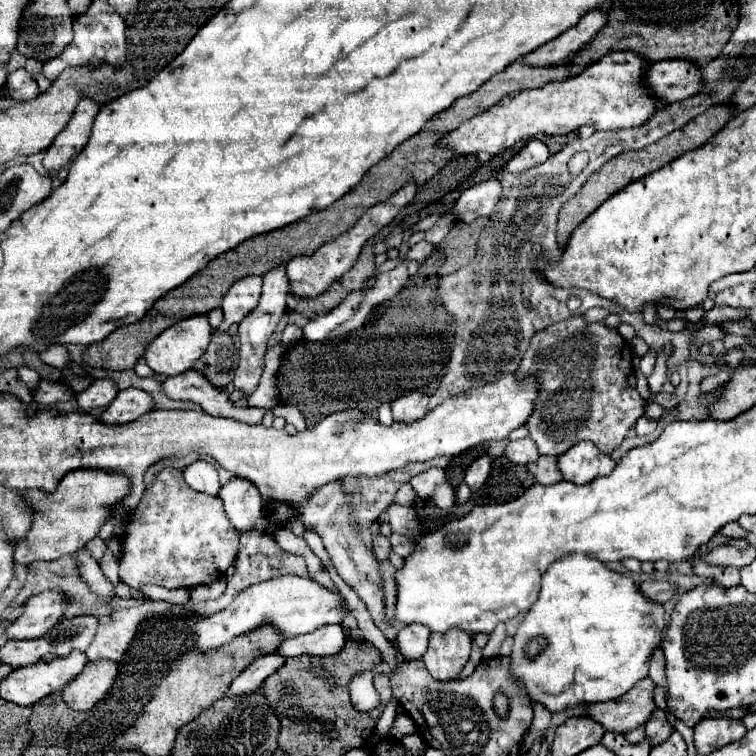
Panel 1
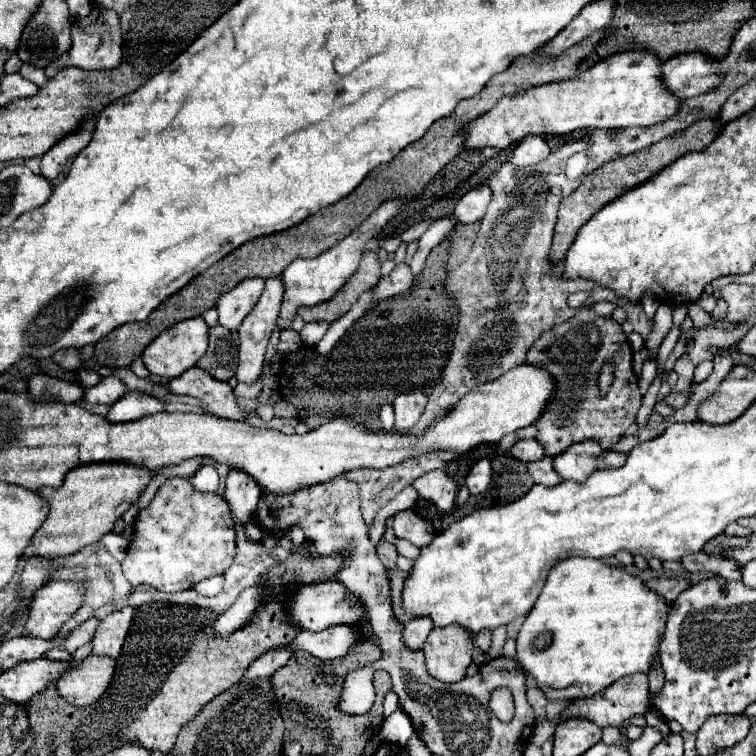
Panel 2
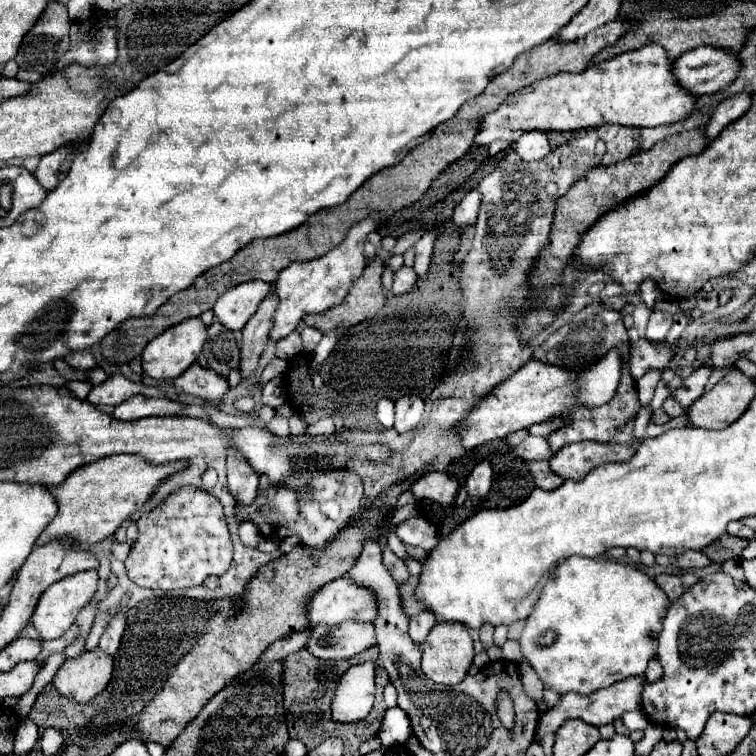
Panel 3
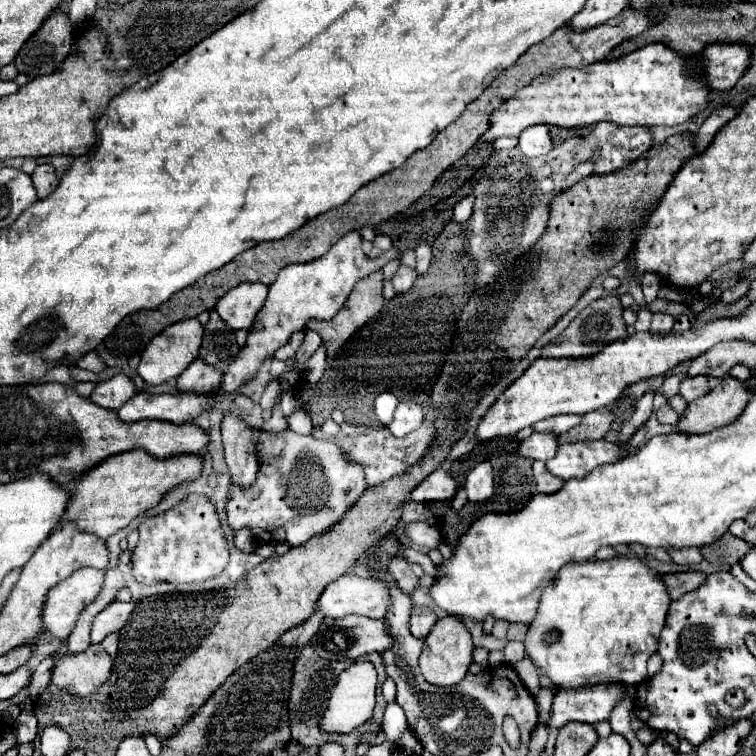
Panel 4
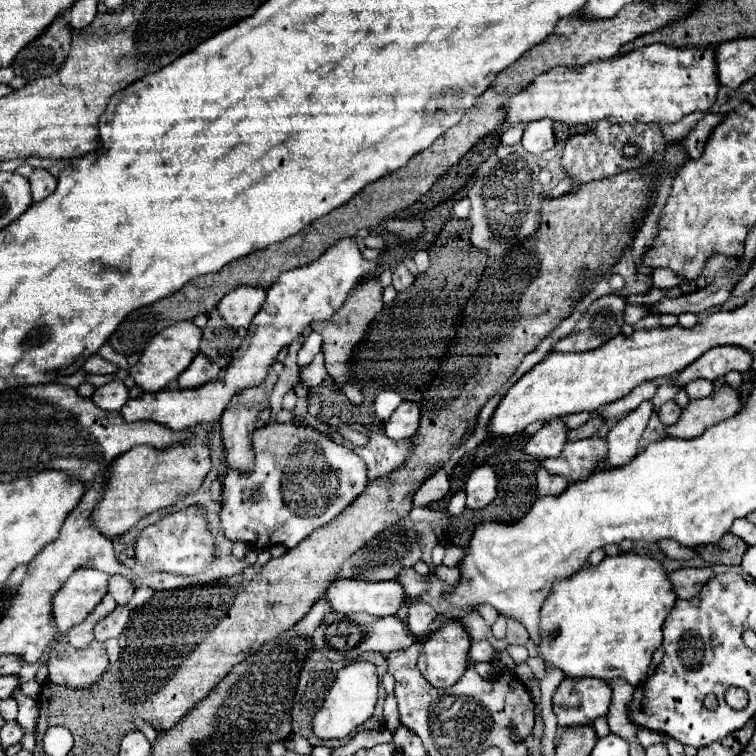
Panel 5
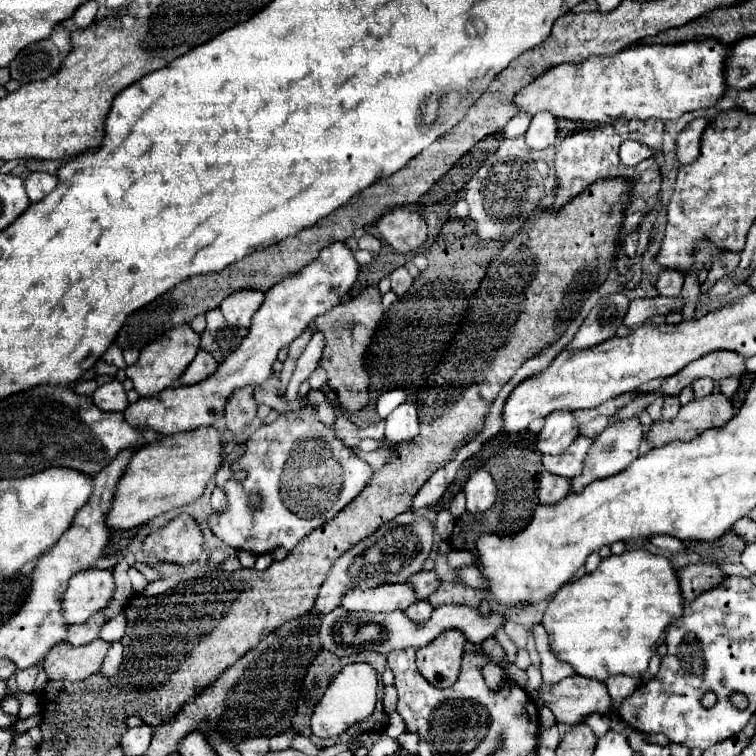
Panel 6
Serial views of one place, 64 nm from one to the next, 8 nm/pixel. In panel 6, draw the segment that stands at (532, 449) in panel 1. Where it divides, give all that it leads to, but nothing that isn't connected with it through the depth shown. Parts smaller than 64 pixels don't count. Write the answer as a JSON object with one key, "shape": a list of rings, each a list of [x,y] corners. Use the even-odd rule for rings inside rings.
{"shape":[[[556,412],[546,418],[544,428],[536,438],[536,450],[540,454],[560,454],[578,436],[578,424],[570,412]]]}

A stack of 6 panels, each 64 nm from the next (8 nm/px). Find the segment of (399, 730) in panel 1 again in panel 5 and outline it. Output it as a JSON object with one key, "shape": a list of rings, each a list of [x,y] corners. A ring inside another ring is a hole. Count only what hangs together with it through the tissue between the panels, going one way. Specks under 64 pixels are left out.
{"shape":[[[394,696],[386,698],[386,704],[384,704],[384,724],[386,724],[386,730],[390,730],[390,732],[396,732],[402,726]]]}

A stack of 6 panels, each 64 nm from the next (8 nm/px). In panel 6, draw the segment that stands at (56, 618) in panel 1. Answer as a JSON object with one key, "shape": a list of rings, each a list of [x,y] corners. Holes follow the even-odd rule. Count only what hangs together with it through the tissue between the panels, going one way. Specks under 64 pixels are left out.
{"shape":[[[88,568],[76,572],[68,582],[64,598],[60,600],[62,618],[68,626],[86,622],[96,610],[108,604],[112,590],[114,578],[110,570]]]}

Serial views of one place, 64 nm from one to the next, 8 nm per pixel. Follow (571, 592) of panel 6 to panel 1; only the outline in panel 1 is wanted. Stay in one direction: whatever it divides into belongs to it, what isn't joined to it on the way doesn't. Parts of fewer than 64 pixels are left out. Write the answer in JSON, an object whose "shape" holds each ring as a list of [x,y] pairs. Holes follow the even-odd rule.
{"shape":[[[570,554],[556,560],[542,576],[542,588],[538,600],[526,612],[514,634],[514,646],[510,654],[510,678],[520,684],[522,692],[536,704],[542,704],[548,712],[564,712],[582,704],[594,704],[620,698],[638,680],[648,676],[648,658],[662,642],[664,610],[662,604],[648,602],[630,576],[608,570],[602,562],[596,562],[584,554]]]}

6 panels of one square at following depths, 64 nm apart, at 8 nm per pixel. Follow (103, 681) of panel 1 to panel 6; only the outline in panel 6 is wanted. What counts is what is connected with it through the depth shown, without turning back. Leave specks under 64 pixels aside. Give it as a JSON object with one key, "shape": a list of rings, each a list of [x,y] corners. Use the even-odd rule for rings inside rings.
{"shape":[[[96,638],[84,646],[72,646],[70,642],[60,642],[44,658],[44,672],[48,680],[68,680],[82,682],[92,674],[98,674],[106,658],[108,642]]]}

